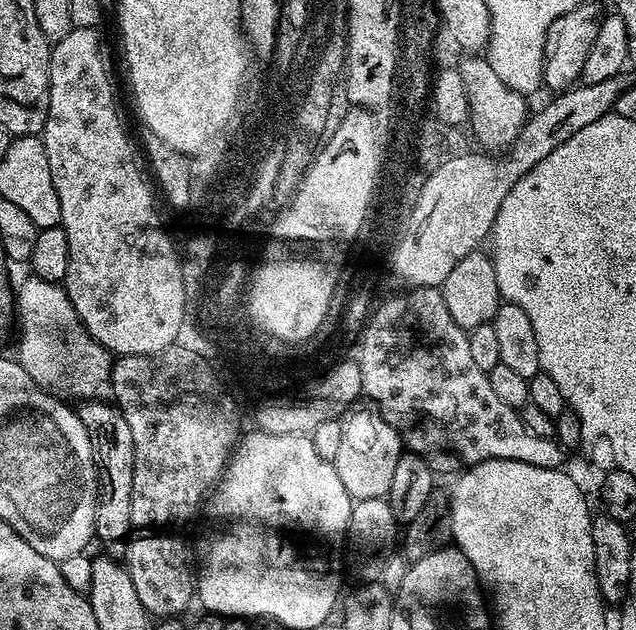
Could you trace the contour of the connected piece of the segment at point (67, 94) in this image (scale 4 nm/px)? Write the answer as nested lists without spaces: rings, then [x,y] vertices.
[[[73,28],[67,38],[56,41],[49,54],[49,113],[43,139],[47,150],[47,162],[51,165],[51,174],[55,182],[55,194],[59,194],[59,210],[61,223],[59,227],[67,234],[69,247],[69,272],[63,281],[63,287],[69,300],[75,306],[77,317],[81,324],[97,339],[110,354],[134,356],[135,354],[155,354],[164,348],[172,348],[178,343],[178,337],[185,328],[185,298],[186,284],[179,282],[177,277],[177,260],[172,260],[169,252],[169,239],[161,236],[161,228],[155,226],[153,207],[159,202],[153,196],[153,188],[149,185],[150,177],[143,167],[142,157],[133,157],[133,148],[129,148],[129,140],[125,140],[125,128],[121,128],[121,116],[118,116],[117,102],[119,101],[119,84],[113,81],[113,60],[101,41],[100,31],[93,28]]]

